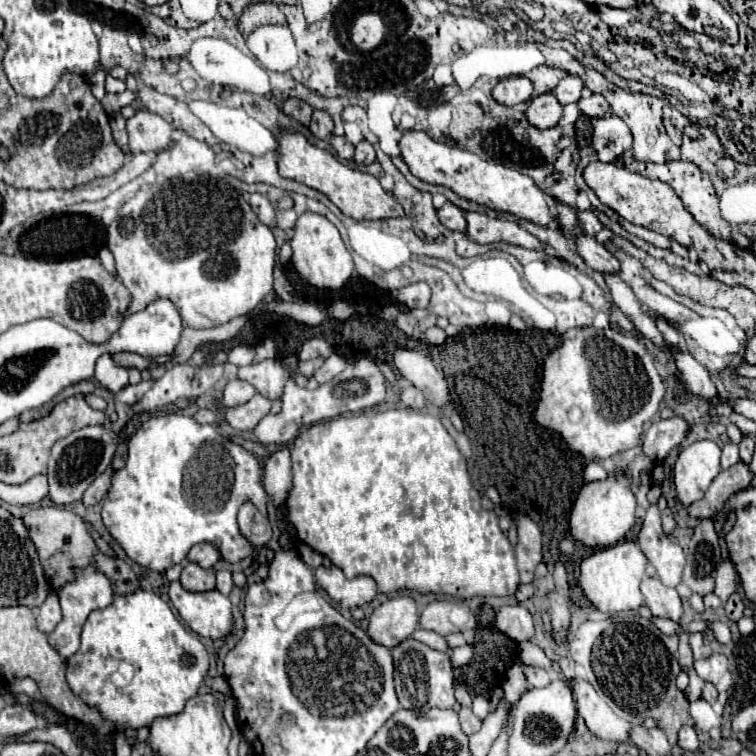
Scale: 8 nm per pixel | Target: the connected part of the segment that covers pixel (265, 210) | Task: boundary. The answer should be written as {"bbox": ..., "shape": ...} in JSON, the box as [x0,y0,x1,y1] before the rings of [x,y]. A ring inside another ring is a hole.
{"bbox":[249,193,275,225],"shape":[[[253,193],[251,199],[249,199],[249,203],[251,203],[253,211],[257,213],[257,217],[259,217],[265,225],[269,225],[269,223],[273,221],[273,217],[275,217],[275,209],[273,209],[271,201],[267,201],[265,195],[261,195],[261,193]]]}

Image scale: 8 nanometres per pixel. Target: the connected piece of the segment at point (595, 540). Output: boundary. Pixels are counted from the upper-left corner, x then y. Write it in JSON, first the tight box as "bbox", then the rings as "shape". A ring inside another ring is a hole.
{"bbox":[569,471,637,547],"shape":[[[613,471],[603,481],[587,481],[579,491],[575,505],[571,509],[569,527],[571,535],[587,547],[609,547],[625,537],[625,533],[635,523],[637,499],[631,489],[633,477],[627,471]]]}

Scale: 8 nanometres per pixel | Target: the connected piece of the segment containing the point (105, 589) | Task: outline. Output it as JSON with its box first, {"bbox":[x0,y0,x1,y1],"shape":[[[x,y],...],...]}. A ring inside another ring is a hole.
{"bbox":[49,567,113,659],"shape":[[[87,567],[83,571],[77,571],[77,579],[73,583],[67,583],[61,589],[61,609],[63,609],[63,619],[61,623],[53,629],[53,633],[49,633],[49,645],[63,657],[69,659],[75,651],[77,651],[77,637],[81,635],[81,627],[85,623],[85,619],[89,617],[91,611],[95,609],[105,609],[107,605],[111,605],[113,601],[113,591],[111,591],[111,581],[97,573],[93,567]]]}

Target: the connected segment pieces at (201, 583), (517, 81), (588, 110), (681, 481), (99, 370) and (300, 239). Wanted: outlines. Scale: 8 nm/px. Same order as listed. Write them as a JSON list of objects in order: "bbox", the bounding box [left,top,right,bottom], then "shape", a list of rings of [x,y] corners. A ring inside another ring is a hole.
[{"bbox":[181,561,215,591],"shape":[[[187,561],[181,571],[181,583],[187,591],[209,591],[215,589],[215,571],[203,569],[193,561]]]},{"bbox":[493,77,533,105],"shape":[[[507,77],[501,79],[495,89],[493,89],[493,97],[503,103],[503,105],[517,105],[521,101],[529,101],[533,95],[533,83],[527,77]]]},{"bbox":[577,93,611,119],"shape":[[[595,93],[585,95],[577,105],[579,105],[581,113],[585,113],[591,119],[593,117],[603,117],[611,111],[611,105],[607,105],[607,99],[603,95],[595,95]]]},{"bbox":[675,441,721,507],"shape":[[[695,441],[695,443],[681,449],[677,463],[675,463],[675,489],[677,489],[677,497],[683,503],[683,507],[691,505],[693,501],[699,501],[705,495],[709,483],[721,471],[719,459],[721,459],[721,449],[713,441]]]},{"bbox":[95,353,127,393],"shape":[[[103,353],[95,365],[95,379],[99,379],[99,383],[109,391],[117,393],[127,385],[127,367],[115,363],[113,353]]]},{"bbox":[291,213,353,289],"shape":[[[303,213],[297,219],[295,235],[291,239],[291,247],[293,247],[293,267],[313,287],[341,289],[343,283],[351,277],[351,271],[353,271],[351,253],[347,251],[337,227],[331,221],[327,221],[323,215]]]}]

